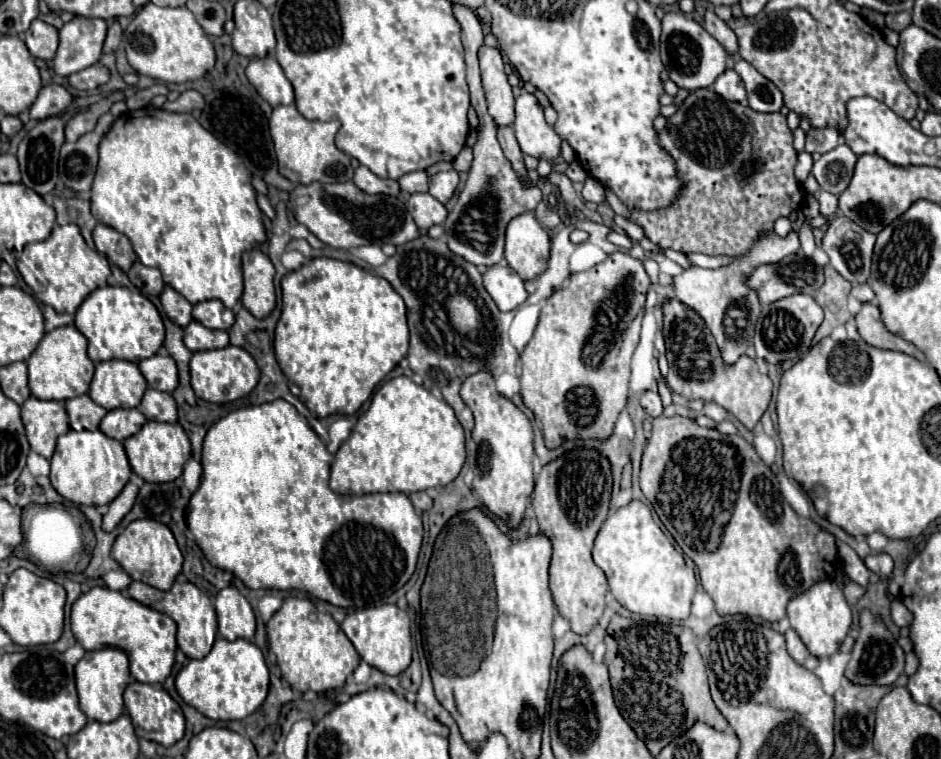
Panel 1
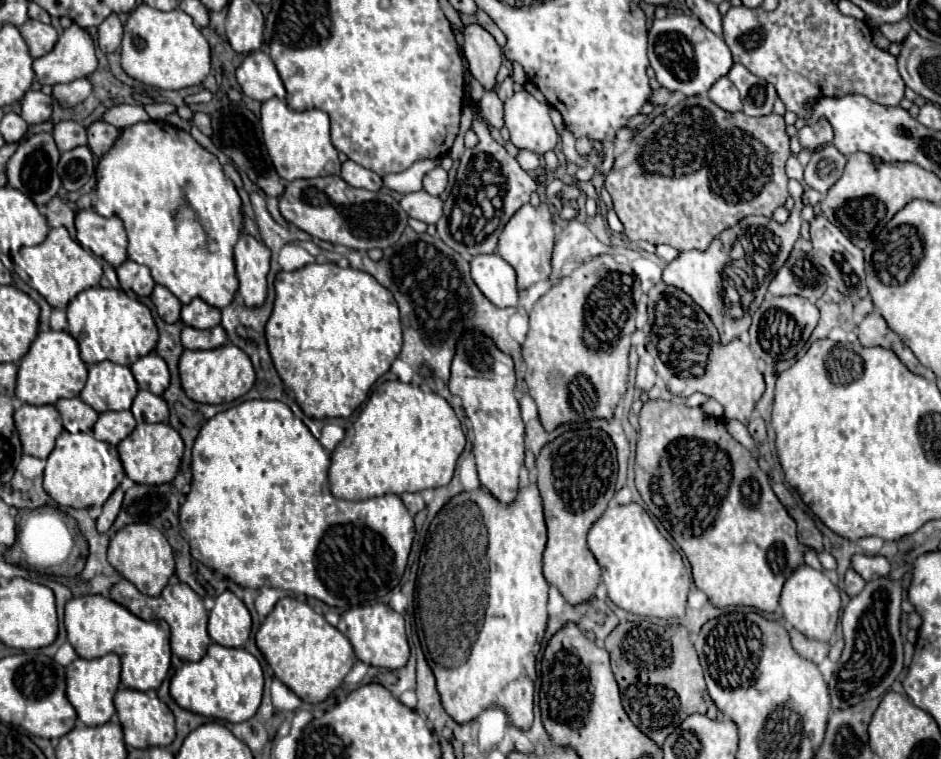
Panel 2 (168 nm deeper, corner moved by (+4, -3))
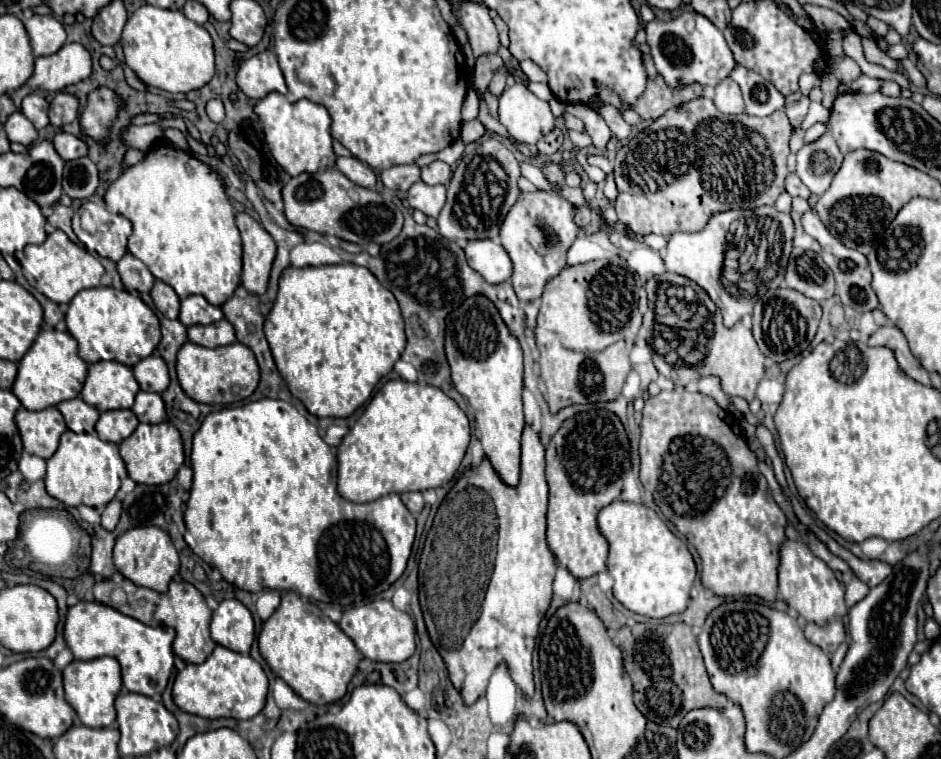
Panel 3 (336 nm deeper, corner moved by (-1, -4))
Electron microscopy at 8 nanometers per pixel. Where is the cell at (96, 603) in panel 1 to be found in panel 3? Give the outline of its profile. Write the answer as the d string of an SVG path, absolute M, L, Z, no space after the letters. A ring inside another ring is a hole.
M78 602L68 610L64 622L64 640L76 660L94 660L100 656L116 658L122 668L124 686L134 694L150 698L162 694L170 680L174 668L174 636L174 628L146 626L100 602Z

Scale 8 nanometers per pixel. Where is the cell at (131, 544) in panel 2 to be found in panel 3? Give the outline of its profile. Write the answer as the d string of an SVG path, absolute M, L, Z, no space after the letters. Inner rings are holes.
M140 526L140 528L132 528L132 530L124 532L116 540L114 564L120 570L120 574L124 578L132 580L136 586L152 588L156 592L166 592L168 582L178 572L180 560L178 560L178 552L172 544L168 532L164 532L162 528L156 528L156 526Z

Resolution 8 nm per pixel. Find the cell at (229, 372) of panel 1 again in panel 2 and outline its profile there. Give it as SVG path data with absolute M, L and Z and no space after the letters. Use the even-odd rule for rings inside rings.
M231 343L211 351L185 349L183 359L179 361L179 375L185 393L197 403L231 403L243 397L255 383L255 369L251 359L247 359L247 355Z

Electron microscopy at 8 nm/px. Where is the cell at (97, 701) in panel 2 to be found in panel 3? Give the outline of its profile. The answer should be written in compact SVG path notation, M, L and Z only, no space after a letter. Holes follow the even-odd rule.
M96 658L96 660L72 660L64 670L64 692L68 704L76 710L80 722L88 728L106 728L112 726L116 720L114 710L114 698L118 696L122 688L122 676L120 676L120 664L116 658Z

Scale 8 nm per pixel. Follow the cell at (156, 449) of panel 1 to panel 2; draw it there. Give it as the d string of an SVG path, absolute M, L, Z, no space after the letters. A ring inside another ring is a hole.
M139 423L135 431L127 439L123 439L117 447L127 477L141 485L161 485L173 481L183 459L183 441L179 433L167 423L157 423L157 425Z

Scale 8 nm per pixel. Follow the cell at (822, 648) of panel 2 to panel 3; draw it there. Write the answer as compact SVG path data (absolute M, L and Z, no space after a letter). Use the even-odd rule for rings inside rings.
M836 618L832 622L828 622L826 626L818 626L818 624L808 622L804 628L804 634L812 644L820 646L824 652L828 652L832 656L836 652L836 648L844 642L846 628L844 628L842 618Z

